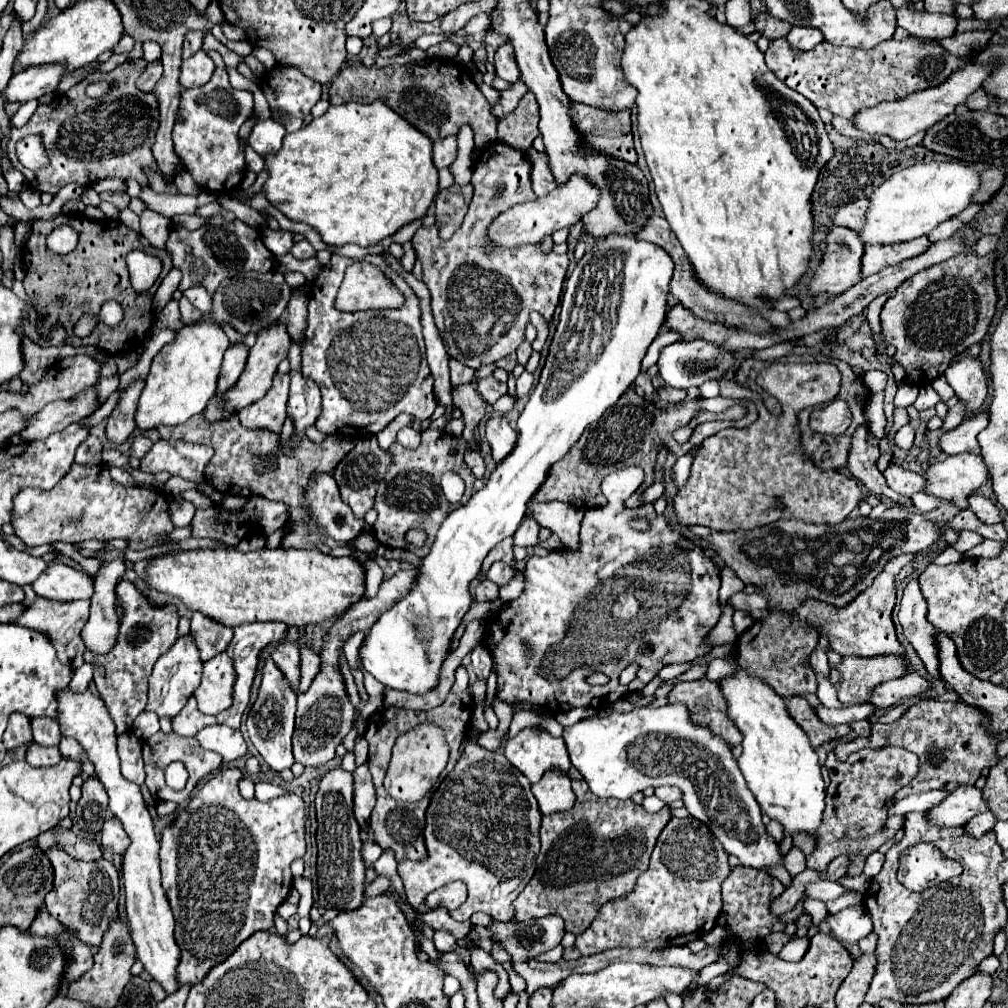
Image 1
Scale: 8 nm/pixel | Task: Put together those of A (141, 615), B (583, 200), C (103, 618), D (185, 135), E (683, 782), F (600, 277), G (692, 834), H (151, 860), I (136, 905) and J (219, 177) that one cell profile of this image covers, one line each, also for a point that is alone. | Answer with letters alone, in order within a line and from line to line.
A
B
C
D J
E
F
G
H I

